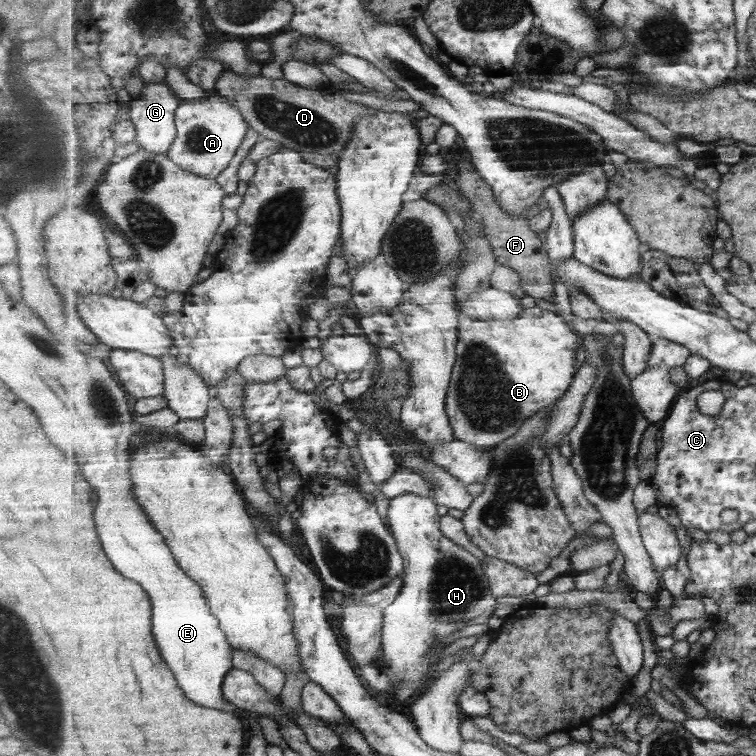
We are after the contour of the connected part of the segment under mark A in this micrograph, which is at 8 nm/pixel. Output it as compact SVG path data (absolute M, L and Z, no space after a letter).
M215 91L197 101L183 100L176 113L176 125L178 135L166 155L187 172L211 180L229 168L249 128L241 109Z

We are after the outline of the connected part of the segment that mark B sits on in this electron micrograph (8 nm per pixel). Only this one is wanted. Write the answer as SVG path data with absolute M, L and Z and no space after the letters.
M524 308L515 320L475 320L461 312L458 330L458 359L454 366L446 409L455 439L477 449L491 450L517 435L528 419L544 408L555 405L570 390L579 369L578 349L584 338L573 331L558 313L539 308Z

